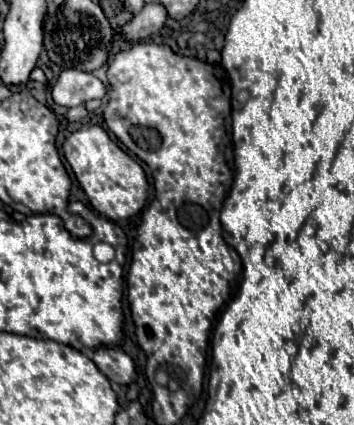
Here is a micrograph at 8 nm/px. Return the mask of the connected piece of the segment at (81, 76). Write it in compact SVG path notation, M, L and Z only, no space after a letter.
M62 69L52 87L54 103L64 107L76 107L86 103L88 99L100 99L104 97L104 93L106 89L100 79L96 79L92 73L76 69Z

